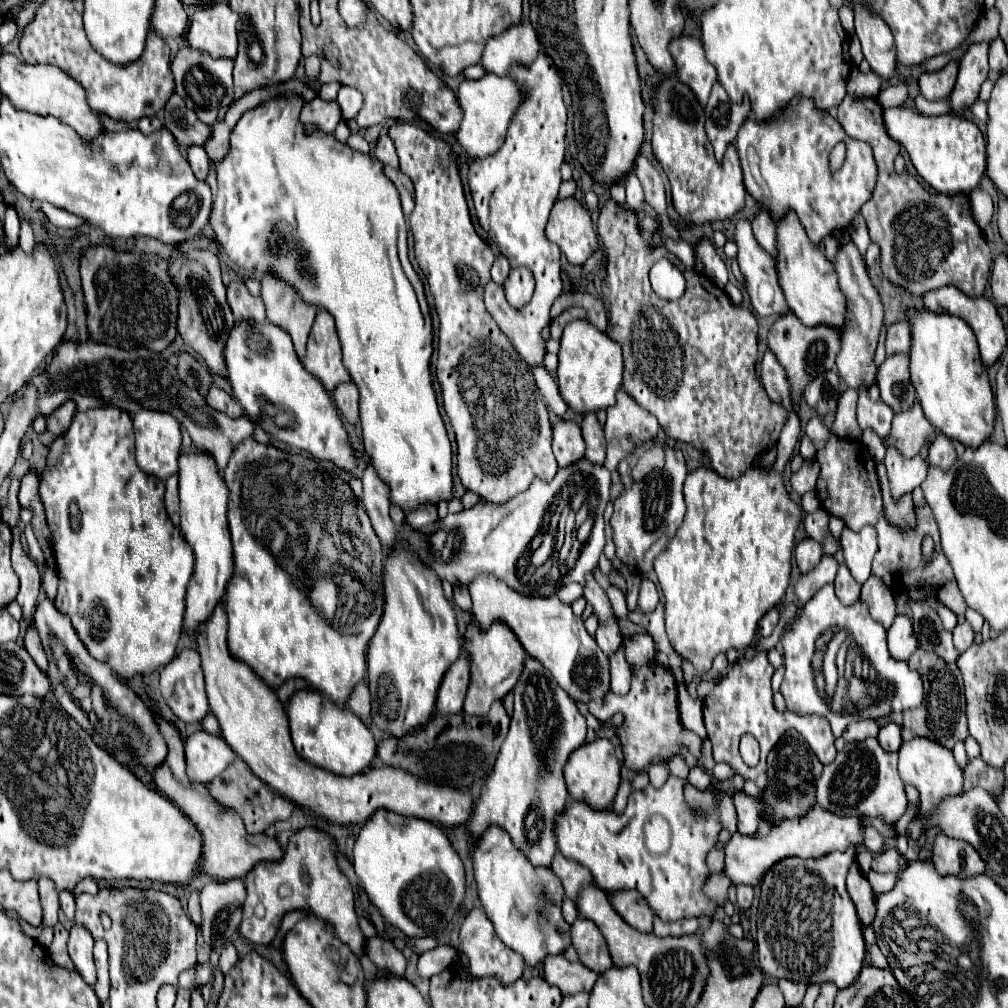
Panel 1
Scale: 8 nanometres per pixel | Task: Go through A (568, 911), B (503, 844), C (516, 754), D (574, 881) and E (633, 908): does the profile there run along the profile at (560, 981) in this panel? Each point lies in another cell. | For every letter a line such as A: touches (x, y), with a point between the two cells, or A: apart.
A: apart
B: touches (551, 955)
C: apart
D: apart
E: apart

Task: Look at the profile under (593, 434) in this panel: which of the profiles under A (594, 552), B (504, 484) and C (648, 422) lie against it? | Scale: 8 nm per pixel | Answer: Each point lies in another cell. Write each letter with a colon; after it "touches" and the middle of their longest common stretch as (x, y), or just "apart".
A: touches (592, 462)
B: apart
C: touches (606, 444)

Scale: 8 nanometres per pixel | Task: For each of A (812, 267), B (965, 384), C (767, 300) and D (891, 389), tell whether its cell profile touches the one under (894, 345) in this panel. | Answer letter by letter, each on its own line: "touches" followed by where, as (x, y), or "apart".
A: apart
B: touches (910, 334)
C: apart
D: touches (898, 352)

